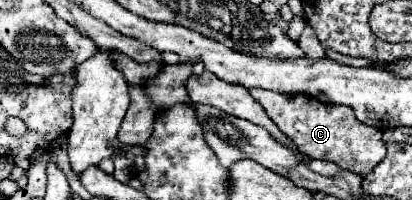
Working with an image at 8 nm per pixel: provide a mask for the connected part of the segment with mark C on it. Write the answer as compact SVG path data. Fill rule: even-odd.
M251 89L251 95L263 105L275 125L295 141L301 153L311 159L335 161L341 169L367 175L385 157L381 131L357 121L353 109L347 105L323 105L311 95L281 95L267 89Z

